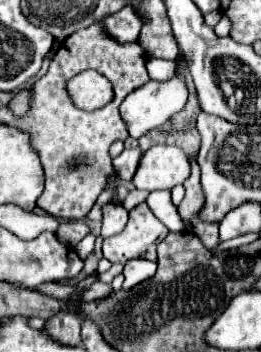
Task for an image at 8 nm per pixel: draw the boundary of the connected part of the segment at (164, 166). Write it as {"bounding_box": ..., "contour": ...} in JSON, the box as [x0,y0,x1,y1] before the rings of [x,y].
{"bounding_box":[133,144,191,190],"contour":[[[157,144],[147,150],[139,162],[133,176],[133,184],[139,190],[173,190],[173,186],[183,184],[191,174],[189,156],[169,144]]]}

